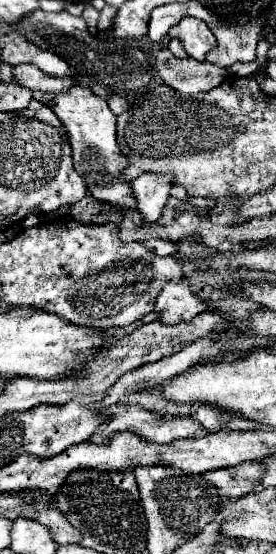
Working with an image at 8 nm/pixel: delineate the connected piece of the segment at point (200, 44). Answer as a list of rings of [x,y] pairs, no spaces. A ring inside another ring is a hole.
[[[183,18],[179,26],[169,30],[169,36],[179,38],[185,52],[199,62],[205,62],[207,52],[211,52],[217,46],[213,32],[207,28],[203,20],[197,20],[197,18]]]

